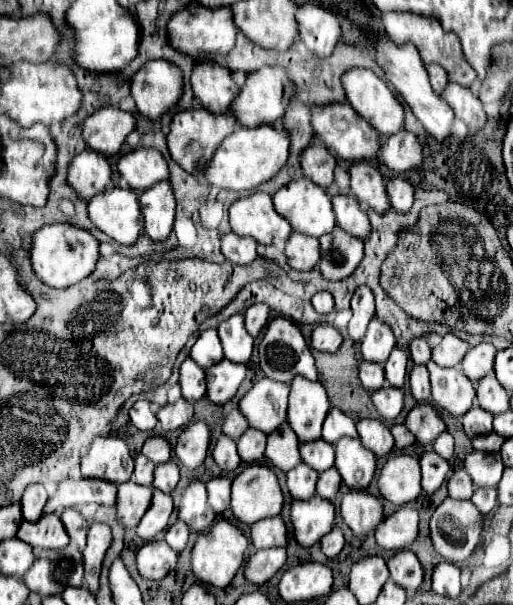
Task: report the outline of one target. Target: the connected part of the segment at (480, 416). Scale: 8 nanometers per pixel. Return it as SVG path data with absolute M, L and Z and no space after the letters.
M473 405L473 409L469 409L463 419L461 419L461 425L463 425L463 431L467 433L467 437L477 437L477 435L487 435L489 431L493 431L491 427L493 423L493 415L483 411L479 405Z

